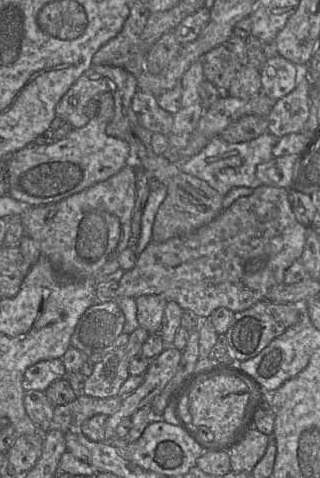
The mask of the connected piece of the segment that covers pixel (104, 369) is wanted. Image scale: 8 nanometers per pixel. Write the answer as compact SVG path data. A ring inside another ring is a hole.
M138 326L129 335L126 346L107 352L85 379L83 394L95 398L118 395L122 384L130 376L128 366L131 359L140 352L149 336L145 329Z

